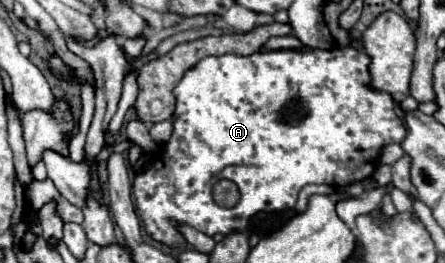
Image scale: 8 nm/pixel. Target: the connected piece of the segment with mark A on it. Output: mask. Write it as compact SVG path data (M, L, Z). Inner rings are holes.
M340 47L340 49L332 49L332 51L320 51L320 49L300 49L300 51L258 51L254 55L242 57L242 55L220 55L220 57L204 57L202 61L198 61L194 67L190 67L184 77L180 79L180 83L174 89L176 95L176 109L172 113L172 137L168 143L162 145L158 159L154 163L150 163L148 167L144 167L142 171L138 171L132 189L134 189L134 199L136 199L136 207L138 207L138 215L144 223L146 233L158 241L164 243L168 247L184 247L186 241L182 237L182 233L178 231L178 225L190 225L206 235L230 235L232 231L246 231L248 229L248 219L260 211L266 213L276 213L276 211L288 211L294 209L296 199L298 199L298 191L304 185L310 183L324 183L330 187L346 187L354 181L362 181L366 177L370 177L374 173L374 169L378 167L378 157L382 147L390 145L390 143L402 143L406 137L406 127L402 123L402 119L394 113L394 101L388 93L378 91L368 87L370 83L370 73L368 73L368 63L370 57L364 51L356 51L352 47ZM220 179L230 179L238 185L240 189L240 201L236 207L232 209L224 209L218 207L212 199L212 185Z

